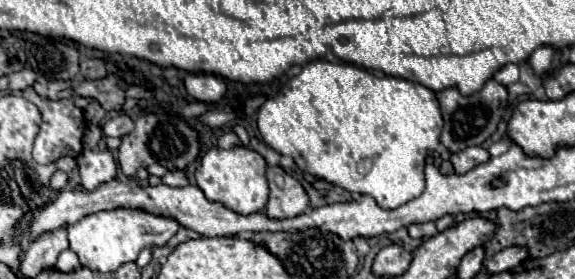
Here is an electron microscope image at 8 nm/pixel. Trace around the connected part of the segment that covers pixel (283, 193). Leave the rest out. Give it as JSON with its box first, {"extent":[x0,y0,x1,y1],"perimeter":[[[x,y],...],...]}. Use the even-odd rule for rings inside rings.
{"extent":[265,166,309,218],"perimeter":[[[281,166],[269,168],[267,170],[267,178],[269,178],[271,194],[269,194],[269,202],[267,202],[265,212],[271,218],[293,218],[293,216],[299,216],[299,214],[303,214],[303,212],[309,210],[309,196],[305,192],[305,188],[301,186],[299,180],[295,180],[293,176],[289,176]]]}

